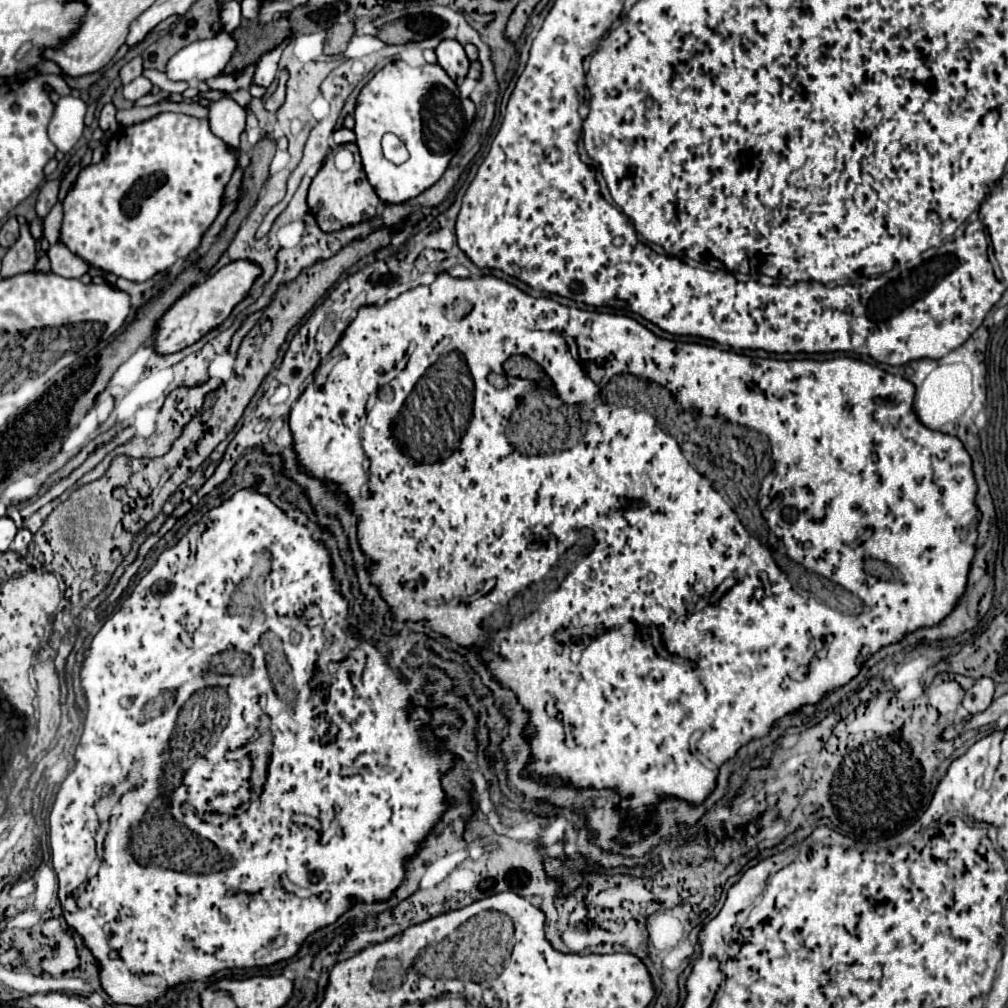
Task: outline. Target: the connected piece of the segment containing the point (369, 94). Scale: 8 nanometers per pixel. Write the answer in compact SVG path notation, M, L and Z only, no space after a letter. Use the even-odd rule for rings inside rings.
M394 61L388 63L384 69L380 69L372 81L360 91L358 97L358 107L356 107L356 145L360 149L360 157L362 157L362 167L364 173L370 181L370 185L374 187L376 195L388 203L388 205L396 205L396 203L406 203L414 197L418 197L422 191L426 191L428 187L432 187L446 171L450 159L456 155L468 127L472 125L476 115L476 107L470 99L462 99L460 91L456 87L456 83L446 75L446 71L440 65L422 65L422 67L410 67L404 61ZM384 133L392 133L396 135L404 147L408 149L408 159L400 165L390 163L384 153L382 153L382 135Z

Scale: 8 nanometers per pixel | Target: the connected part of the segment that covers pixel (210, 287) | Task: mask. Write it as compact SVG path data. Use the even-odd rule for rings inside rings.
M238 259L232 261L228 265L224 265L220 271L216 271L210 279L206 279L204 283L194 285L186 295L182 295L168 311L166 315L158 321L158 339L156 339L156 351L160 355L168 355L168 353L176 353L192 343L196 343L200 337L204 337L206 333L210 333L212 329L216 329L220 323L224 323L228 319L228 315L232 313L232 309L248 297L250 287L254 285L254 281L262 275L262 267L254 261L246 261L246 259Z

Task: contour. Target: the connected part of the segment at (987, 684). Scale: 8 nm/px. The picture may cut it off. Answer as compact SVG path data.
M982 677L966 691L962 705L970 715L976 715L990 707L992 695L994 695L994 681L990 681L988 677Z

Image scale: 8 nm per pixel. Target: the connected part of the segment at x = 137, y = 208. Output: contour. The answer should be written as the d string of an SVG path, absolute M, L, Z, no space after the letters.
M160 113L148 121L124 127L108 141L104 159L96 165L86 165L64 197L60 243L90 267L134 283L148 281L198 249L204 233L222 209L224 187L236 165L236 149L210 131L208 119L182 113Z

